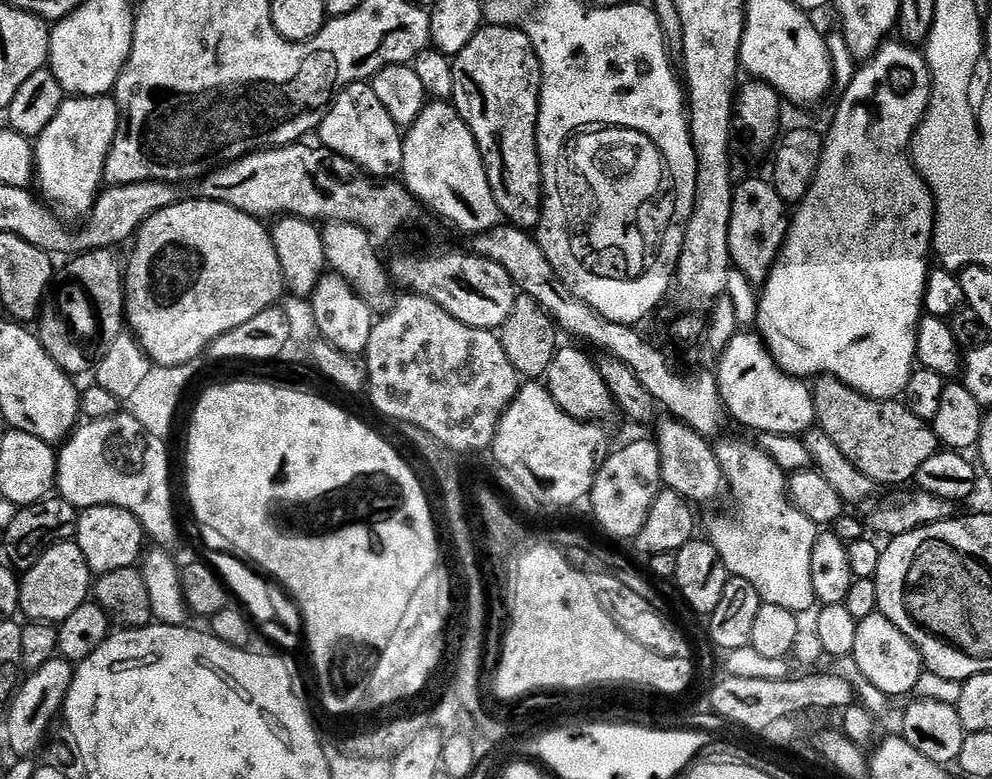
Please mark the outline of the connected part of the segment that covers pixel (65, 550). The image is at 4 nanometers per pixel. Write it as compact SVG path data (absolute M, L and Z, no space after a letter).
M75 542L55 544L36 565L23 573L20 581L20 612L28 615L32 622L59 626L63 620L70 618L78 606L89 603L90 593L94 588L94 574Z

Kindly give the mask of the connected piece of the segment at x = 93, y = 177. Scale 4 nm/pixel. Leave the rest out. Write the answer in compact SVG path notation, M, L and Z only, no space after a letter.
M111 95L65 99L58 114L54 114L54 122L46 126L46 130L34 144L34 176L38 184L40 180L40 188L45 196L43 199L51 202L57 209L65 208L66 211L73 212L76 216L82 215L83 212L91 213L102 192L100 184L105 183L104 168L107 166L108 155L119 125L120 106Z

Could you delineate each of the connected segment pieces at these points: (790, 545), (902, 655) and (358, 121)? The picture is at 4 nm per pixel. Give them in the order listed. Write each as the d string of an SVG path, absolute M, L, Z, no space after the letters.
M751 443L726 444L716 449L716 456L725 474L727 487L731 488L732 496L740 506L740 512L732 520L724 520L708 534L712 543L722 558L729 575L745 578L758 592L763 603L784 608L795 614L811 613L817 605L811 579L810 567L814 544L820 533L816 525L792 502L787 489L787 475L771 458Z
M879 611L858 622L857 637L854 640L851 657L858 668L857 673L889 698L904 696L913 689L915 691L926 670L919 650Z
M371 83L350 84L337 91L336 99L318 129L319 143L343 156L372 178L396 178L404 171L404 136L382 106Z

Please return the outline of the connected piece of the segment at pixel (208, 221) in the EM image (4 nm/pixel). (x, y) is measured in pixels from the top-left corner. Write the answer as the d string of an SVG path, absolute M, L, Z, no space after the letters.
M197 198L197 200L184 200L181 199L179 202L172 204L166 210L162 210L158 214L154 214L151 218L145 222L139 232L136 233L134 237L134 245L136 244L136 249L132 252L132 262L126 266L126 320L130 325L131 331L135 333L138 337L140 344L143 345L145 352L147 352L148 356L151 357L153 363L155 365L160 365L162 367L174 367L179 364L190 363L192 360L200 360L201 357L207 353L208 348L212 343L215 342L218 337L222 334L226 334L230 330L234 330L238 326L242 326L242 322L250 322L250 318L254 318L258 314L262 314L262 310L266 310L267 308L279 305L281 303L282 297L280 295L286 292L286 281L283 276L282 266L279 264L278 254L276 253L276 248L274 246L274 242L272 241L269 229L266 227L263 228L261 221L257 219L255 216L247 216L245 212L242 210L238 210L234 206L230 206L229 204L224 204L221 200L205 200L203 198Z

